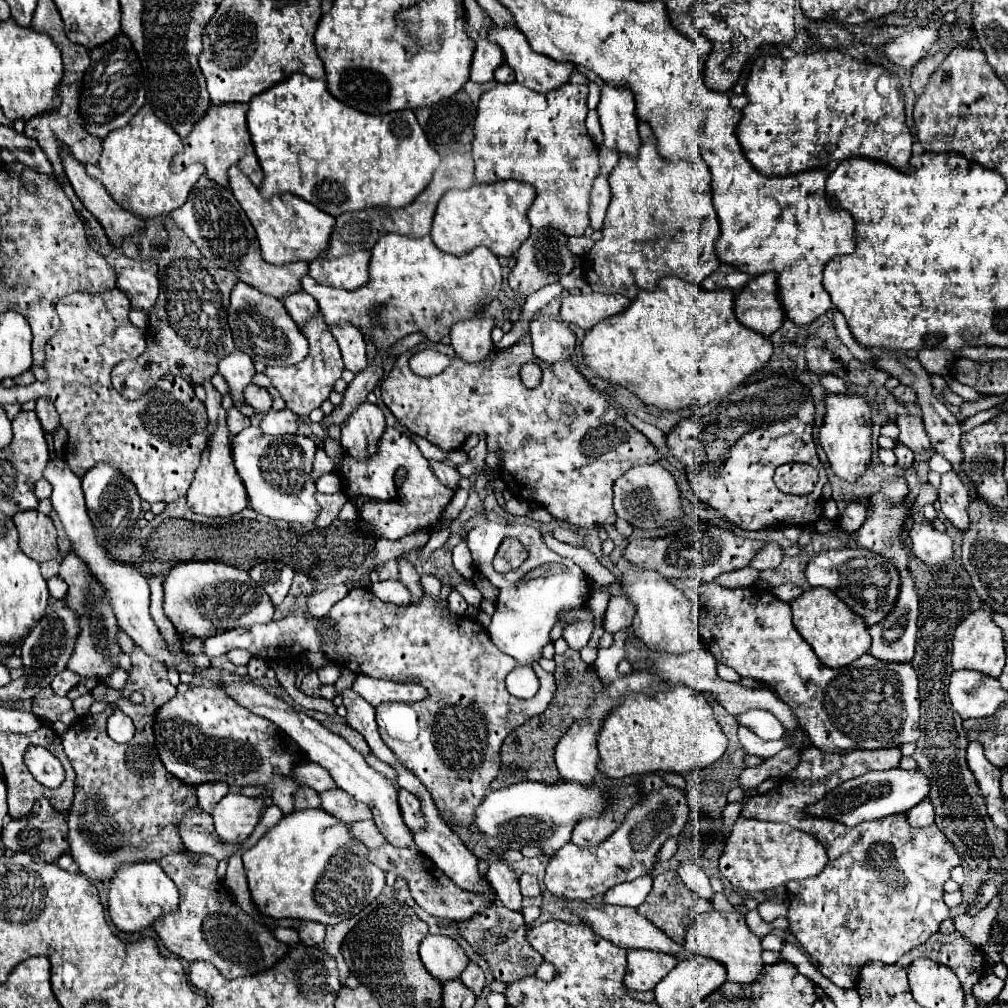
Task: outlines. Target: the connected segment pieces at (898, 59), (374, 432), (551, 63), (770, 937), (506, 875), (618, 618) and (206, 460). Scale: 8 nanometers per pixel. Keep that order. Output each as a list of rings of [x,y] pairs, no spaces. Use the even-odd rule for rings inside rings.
[[[918,27],[912,29],[904,35],[900,35],[898,39],[890,41],[886,51],[886,57],[904,69],[912,69],[928,51],[930,47],[940,39],[940,27]]]
[[[364,401],[348,415],[342,427],[340,443],[344,451],[354,457],[370,457],[384,429],[386,429],[386,423],[384,423],[382,409],[378,409],[378,405],[374,403]]]
[[[492,25],[492,27],[490,27],[490,33],[488,33],[488,39],[502,49],[506,63],[508,63],[508,65],[514,69],[514,73],[516,73],[516,81],[518,81],[520,85],[524,85],[524,87],[530,87],[530,89],[538,91],[538,93],[548,93],[548,91],[552,91],[552,89],[564,85],[564,83],[568,81],[570,73],[574,71],[574,65],[572,65],[572,63],[560,63],[560,61],[554,61],[554,59],[546,57],[546,55],[540,55],[540,53],[532,51],[532,47],[528,45],[526,37],[524,37],[522,31],[518,31],[516,27]]]
[[[769,933],[762,939],[762,947],[763,949],[769,949],[774,951],[781,951],[786,941],[781,939],[780,937]]]
[[[490,853],[490,857],[486,857],[484,861],[488,863],[486,879],[494,887],[496,897],[502,901],[504,907],[508,907],[512,911],[520,911],[522,893],[520,893],[520,885],[518,885],[518,877],[516,877],[514,869],[506,861],[500,861],[494,853]]]
[[[618,583],[610,585],[610,603],[606,609],[606,617],[604,617],[604,629],[608,633],[616,633],[620,629],[624,629],[626,625],[632,623],[632,615],[634,615],[634,605],[630,605],[630,601],[626,601],[622,589]]]
[[[212,389],[206,391],[208,399],[206,399],[206,411],[208,411],[208,421],[210,421],[210,449],[202,451],[202,459],[200,465],[194,473],[194,481],[188,489],[188,507],[198,513],[198,515],[206,515],[206,517],[228,517],[234,513],[240,513],[242,509],[248,507],[248,495],[246,495],[246,487],[242,485],[240,475],[234,469],[232,463],[232,449],[230,449],[230,433],[226,427],[226,411],[220,407],[222,395]]]

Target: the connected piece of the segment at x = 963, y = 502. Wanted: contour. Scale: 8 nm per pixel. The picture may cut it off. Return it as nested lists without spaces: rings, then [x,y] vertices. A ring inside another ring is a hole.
[[[944,473],[942,475],[942,483],[938,487],[938,501],[942,505],[942,513],[946,515],[946,519],[950,523],[954,523],[954,527],[958,527],[960,531],[968,529],[968,505],[970,505],[970,493],[968,489],[962,485],[962,481],[958,479],[956,473]]]

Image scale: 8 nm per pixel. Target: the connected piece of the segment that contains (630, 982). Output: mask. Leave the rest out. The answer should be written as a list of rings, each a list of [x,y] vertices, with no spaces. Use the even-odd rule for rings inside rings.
[[[634,949],[628,951],[628,971],[624,977],[624,985],[636,991],[652,991],[658,981],[662,981],[678,963],[676,955]]]

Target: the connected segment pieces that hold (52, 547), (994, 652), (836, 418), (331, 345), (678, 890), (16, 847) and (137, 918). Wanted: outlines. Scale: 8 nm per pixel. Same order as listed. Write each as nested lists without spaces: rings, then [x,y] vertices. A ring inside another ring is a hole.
[[[20,511],[12,519],[20,535],[20,549],[30,559],[42,563],[56,557],[56,529],[48,515],[40,511]]]
[[[980,607],[978,611],[970,613],[954,631],[954,651],[952,651],[952,667],[954,669],[974,669],[992,677],[998,677],[1004,667],[1004,639],[1002,629],[994,623],[992,611]]]
[[[850,391],[826,393],[824,405],[826,405],[826,413],[824,413],[824,423],[820,427],[820,433],[818,433],[818,441],[822,449],[826,451],[830,467],[836,473],[836,477],[848,483],[854,483],[864,473],[864,469],[870,465],[870,459],[872,459],[870,405],[862,395],[850,393]]]
[[[318,311],[314,317],[310,317],[300,327],[300,331],[310,343],[310,351],[308,351],[306,359],[292,365],[292,367],[266,367],[264,373],[272,381],[272,385],[278,389],[280,397],[286,401],[286,407],[300,417],[308,417],[312,409],[320,407],[322,401],[328,399],[336,379],[340,379],[340,375],[344,371],[344,363],[342,363],[342,357],[340,357],[338,343],[332,337],[324,317],[322,317],[322,311]]]
[[[664,871],[664,873],[654,875],[652,891],[648,893],[646,901],[638,907],[638,913],[642,917],[646,917],[650,923],[654,923],[674,943],[684,945],[684,935],[686,935],[686,929],[688,929],[690,921],[694,921],[698,915],[702,915],[702,913],[706,913],[710,909],[712,909],[712,903],[702,899],[700,895],[696,895],[692,889],[688,889],[684,885],[684,881],[678,877],[676,871]]]
[[[40,797],[32,811],[20,819],[10,819],[2,829],[2,841],[12,853],[30,853],[46,861],[56,861],[62,853],[68,851],[68,825],[66,817],[52,807],[46,797]]]
[[[136,861],[136,863],[122,863],[116,867],[110,879],[110,893],[108,893],[108,915],[112,923],[120,931],[140,931],[162,913],[178,907],[178,889],[174,881],[164,873],[158,861]]]

